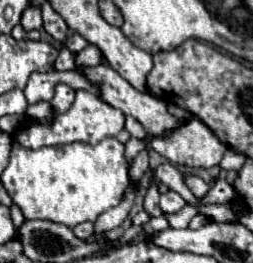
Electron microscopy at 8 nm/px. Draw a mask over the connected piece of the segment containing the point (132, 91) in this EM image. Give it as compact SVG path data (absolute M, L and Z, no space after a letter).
M95 65L95 67L83 67L83 71L81 71L87 79L89 79L89 83L93 83L93 85L97 85L99 87L99 97L105 101L105 103L109 103L111 107L117 107L117 109L121 109L125 115L131 115L131 117L135 117L143 127L145 127L145 131L149 133L149 135L155 135L155 137L163 137L165 135L165 131L169 131L169 129L175 129L175 127L179 127L181 123L167 111L167 105L165 105L165 101L161 101L161 99L155 99L151 93L143 93L143 91L137 91L129 81L125 81L115 69L111 69L109 65Z

